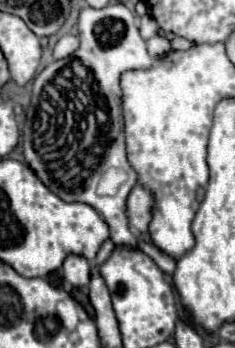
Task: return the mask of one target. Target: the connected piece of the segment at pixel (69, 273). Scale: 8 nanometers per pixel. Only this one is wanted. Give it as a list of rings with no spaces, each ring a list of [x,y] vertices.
[[[67,255],[63,275],[73,287],[85,287],[89,281],[89,261],[83,255]]]

